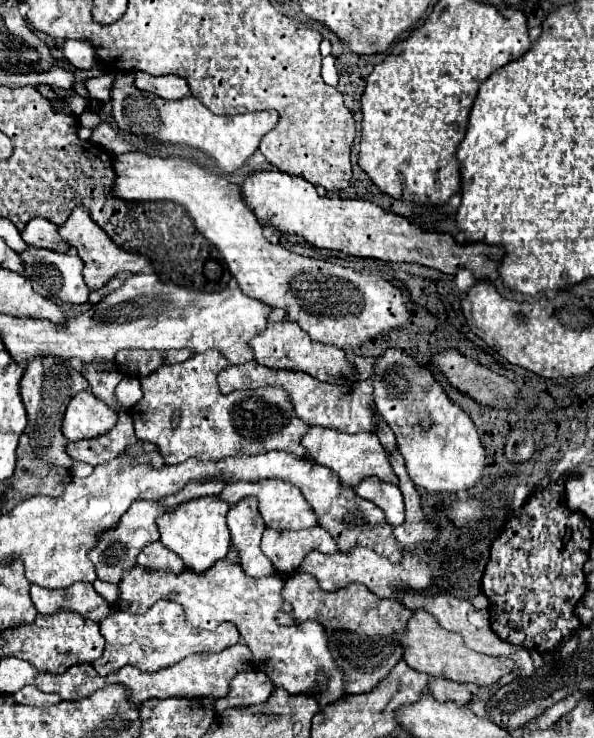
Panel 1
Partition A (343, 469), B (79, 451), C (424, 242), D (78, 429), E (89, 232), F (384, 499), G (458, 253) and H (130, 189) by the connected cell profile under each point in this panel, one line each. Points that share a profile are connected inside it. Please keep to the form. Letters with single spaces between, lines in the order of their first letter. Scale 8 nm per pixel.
A
B
C G
D
E
F
H

